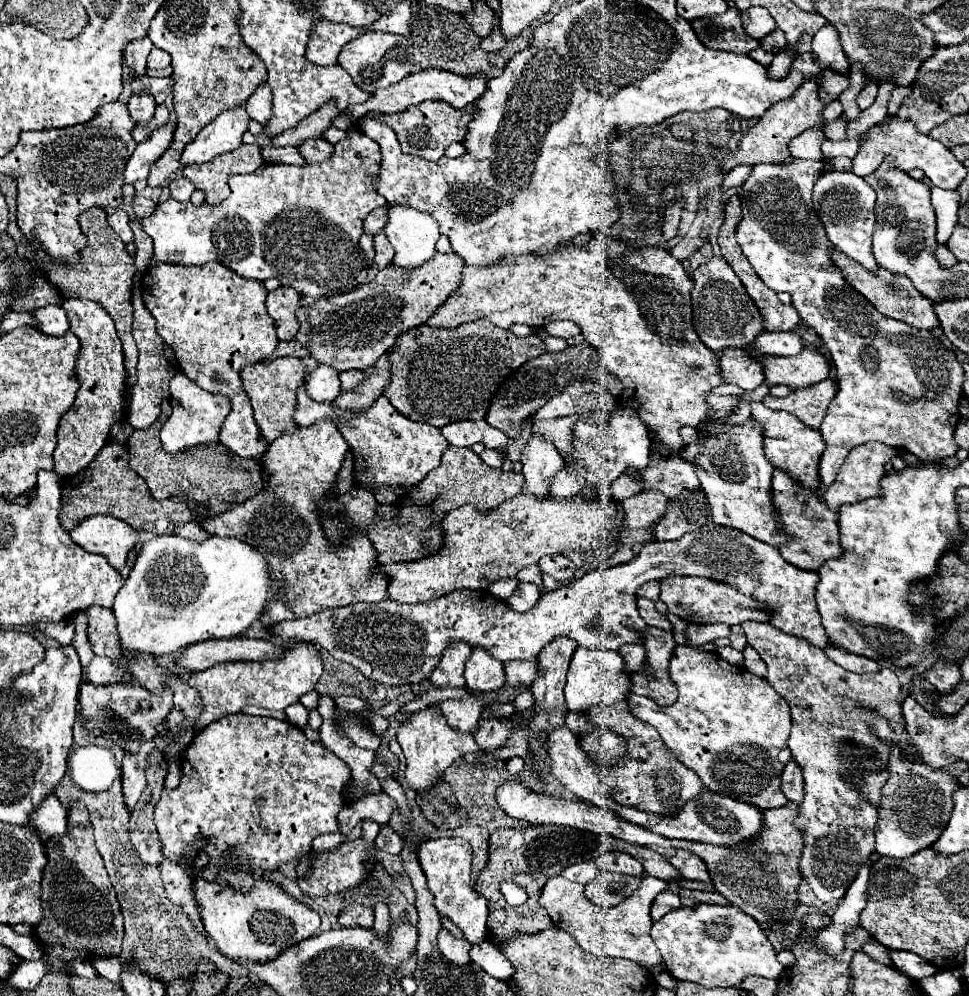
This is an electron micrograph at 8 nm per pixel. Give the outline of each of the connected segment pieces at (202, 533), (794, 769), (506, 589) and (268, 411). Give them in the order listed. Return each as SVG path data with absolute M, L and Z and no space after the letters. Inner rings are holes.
M187 522L187 524L181 524L181 526L175 528L175 534L185 536L185 538L193 538L193 540L205 540L205 538L209 538L207 530L205 530L199 522Z
M791 760L783 774L781 774L781 788L783 788L783 794L787 796L789 802L795 802L795 804L801 804L803 802L803 772L799 768L799 764L795 760Z
M499 580L489 586L489 592L495 594L499 600L507 600L517 590L517 580Z
M275 358L275 360L265 360L261 364L253 364L247 366L241 372L241 380L243 380L243 388L253 404L253 418L255 424L259 426L261 438L271 444L277 436L281 436L283 432L295 432L299 426L293 420L293 412L295 412L295 404L297 404L297 390L303 384L303 376L315 368L315 360L307 358Z

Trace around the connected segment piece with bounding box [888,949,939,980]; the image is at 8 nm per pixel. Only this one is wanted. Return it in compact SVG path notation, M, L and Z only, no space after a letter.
M889 949L888 954L893 960L894 967L907 974L907 976L915 978L915 980L927 978L927 976L933 976L933 974L939 972L933 964L929 964L927 960L923 960L921 956L917 956L913 952Z

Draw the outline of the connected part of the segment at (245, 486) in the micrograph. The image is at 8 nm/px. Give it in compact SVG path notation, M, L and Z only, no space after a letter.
M165 398L161 402L161 414L147 430L133 430L133 434L127 438L129 448L129 464L131 468L147 482L151 494L161 498L171 498L177 494L189 496L193 502L207 504L209 508L199 512L209 512L213 516L227 512L233 504L243 504L251 496L257 496L265 488L261 466L251 458L241 458L229 448L225 448L221 442L209 442L185 448L177 454L169 454L161 440L159 432L163 422L171 416L171 404Z

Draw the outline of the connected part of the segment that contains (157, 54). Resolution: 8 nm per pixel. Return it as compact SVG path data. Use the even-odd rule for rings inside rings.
M153 48L149 58L147 58L147 68L149 70L163 70L171 64L171 56L159 48Z

